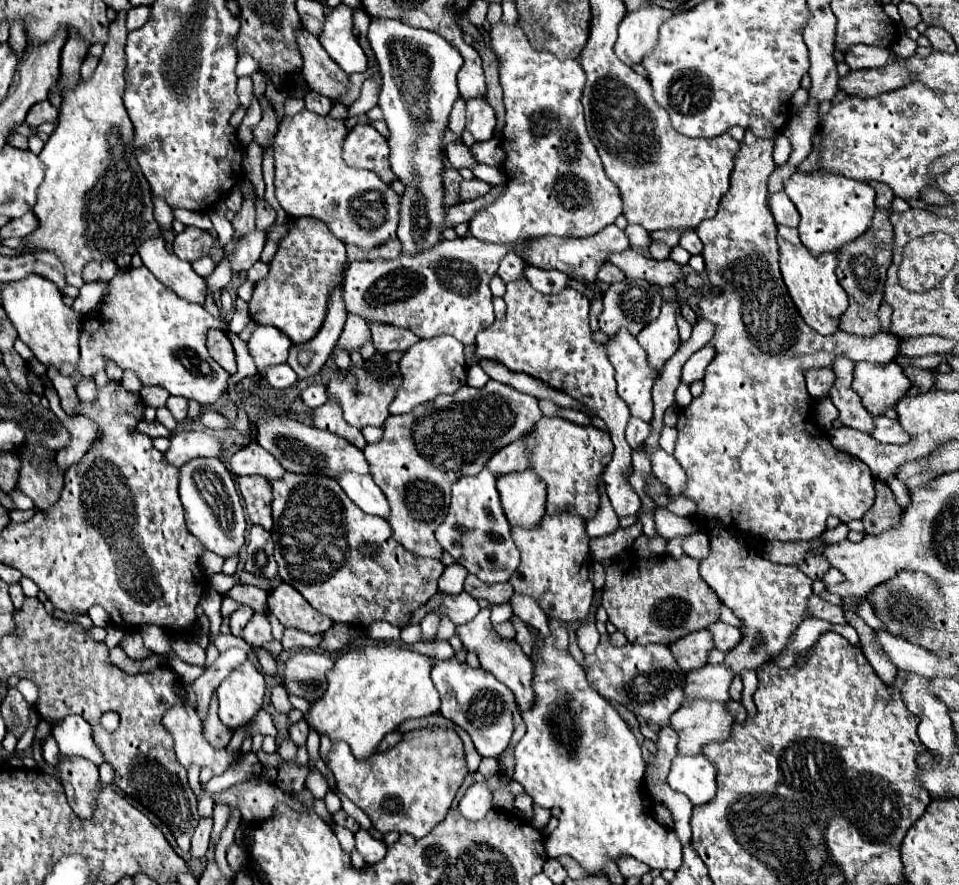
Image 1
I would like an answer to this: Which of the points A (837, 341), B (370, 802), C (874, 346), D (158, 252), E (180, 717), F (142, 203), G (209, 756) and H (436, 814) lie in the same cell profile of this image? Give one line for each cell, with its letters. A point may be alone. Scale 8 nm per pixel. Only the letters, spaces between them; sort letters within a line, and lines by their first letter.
A C
B H
D
E G
F

